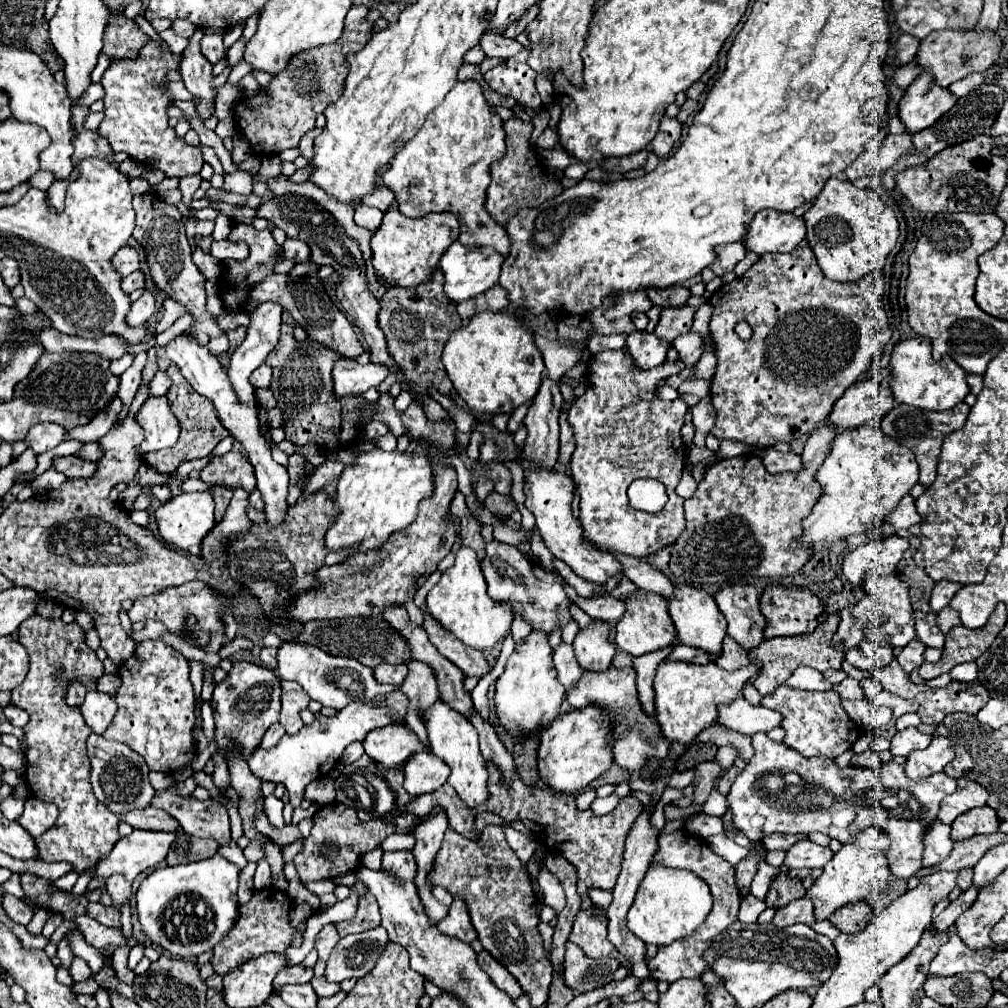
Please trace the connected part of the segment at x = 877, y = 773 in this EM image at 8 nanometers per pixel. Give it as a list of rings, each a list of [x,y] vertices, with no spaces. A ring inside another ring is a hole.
[[[765,733],[751,735],[751,741],[753,741],[755,755],[751,757],[751,761],[747,763],[743,773],[735,779],[735,783],[727,795],[727,803],[733,811],[733,821],[745,833],[747,839],[761,841],[765,835],[769,835],[773,831],[789,829],[789,833],[803,833],[803,835],[821,831],[833,839],[839,839],[841,843],[853,843],[857,833],[865,831],[871,825],[879,825],[889,835],[891,845],[885,851],[885,857],[889,861],[887,865],[889,865],[891,873],[897,879],[909,879],[923,867],[921,857],[923,857],[923,849],[925,849],[925,845],[923,845],[925,829],[929,829],[929,825],[933,825],[933,821],[937,819],[939,801],[943,801],[947,795],[951,795],[955,791],[957,779],[947,777],[947,773],[941,771],[931,777],[913,781],[913,779],[905,777],[901,765],[891,763],[891,761],[885,765],[879,765],[879,767],[839,769],[827,757],[807,759],[807,757],[799,755],[797,751],[789,749],[787,745],[771,741]],[[889,797],[897,799],[895,807],[885,805],[885,799],[889,799]]]

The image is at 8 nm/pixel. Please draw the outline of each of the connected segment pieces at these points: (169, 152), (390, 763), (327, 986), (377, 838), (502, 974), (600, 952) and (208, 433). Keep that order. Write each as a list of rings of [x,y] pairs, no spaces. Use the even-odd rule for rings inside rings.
[[[149,41],[137,59],[113,61],[103,73],[101,85],[105,89],[105,119],[99,125],[101,137],[105,137],[113,151],[127,151],[133,159],[161,169],[167,177],[185,177],[201,171],[203,155],[197,147],[187,145],[185,139],[177,137],[175,129],[167,125],[167,103],[171,99],[159,89],[167,79],[165,73],[177,67],[175,55],[161,47],[157,41]]]
[[[405,723],[369,731],[369,735],[363,741],[363,747],[373,761],[385,767],[401,767],[415,753],[425,749],[425,745]]]
[[[313,977],[311,981],[315,993],[319,993],[319,997],[333,997],[335,993],[341,991],[341,987],[337,983],[329,983],[325,977]]]
[[[329,803],[323,805],[315,815],[313,815],[313,829],[309,839],[305,839],[303,851],[295,857],[295,867],[303,883],[309,881],[321,881],[321,879],[335,879],[345,873],[353,873],[361,865],[361,855],[367,851],[373,851],[381,845],[381,841],[397,831],[413,831],[405,829],[407,821],[415,825],[419,817],[413,813],[405,813],[401,817],[395,817],[393,821],[389,819],[371,819],[371,821],[359,821],[355,809],[343,805],[343,803]]]
[[[487,951],[477,953],[477,959],[479,959],[481,969],[491,977],[491,981],[493,981],[501,991],[505,991],[513,1001],[519,999],[521,995],[525,995],[525,991],[521,989],[521,985],[517,983],[517,979],[515,979],[499,961],[495,961]]]
[[[579,911],[573,923],[573,931],[569,935],[569,941],[583,949],[583,953],[590,958],[613,957],[621,961],[623,967],[628,968],[629,961],[625,961],[615,945],[607,939],[607,917],[593,917],[589,911]]]
[[[171,363],[169,369],[167,369],[167,375],[171,377],[171,387],[167,391],[167,399],[169,399],[169,405],[175,411],[175,417],[181,425],[181,435],[179,435],[179,441],[173,447],[149,453],[145,457],[145,463],[155,467],[159,473],[171,475],[181,461],[207,457],[213,451],[213,447],[221,439],[225,439],[229,433],[225,433],[225,427],[221,425],[221,421],[217,421],[217,411],[213,409],[213,403],[207,397],[201,397],[195,389],[189,389],[189,383],[185,381],[185,377],[181,377],[181,371],[177,369],[177,365]]]

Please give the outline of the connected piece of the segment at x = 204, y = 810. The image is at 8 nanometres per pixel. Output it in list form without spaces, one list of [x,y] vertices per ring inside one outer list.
[[[171,787],[167,791],[155,793],[151,805],[173,815],[181,829],[193,837],[213,839],[219,845],[231,843],[227,809],[213,799],[195,801],[193,797],[179,797],[177,789]]]

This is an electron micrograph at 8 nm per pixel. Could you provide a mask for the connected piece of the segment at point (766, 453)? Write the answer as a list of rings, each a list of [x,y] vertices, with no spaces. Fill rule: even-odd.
[[[753,447],[753,451],[761,451],[761,459],[763,465],[769,473],[783,473],[783,471],[801,471],[803,469],[803,461],[801,455],[797,453],[783,453],[777,451],[773,447]]]

